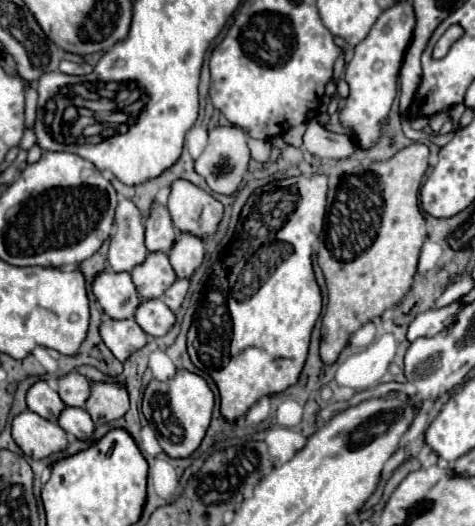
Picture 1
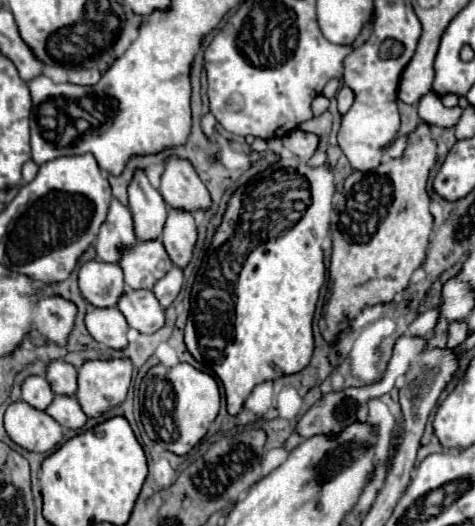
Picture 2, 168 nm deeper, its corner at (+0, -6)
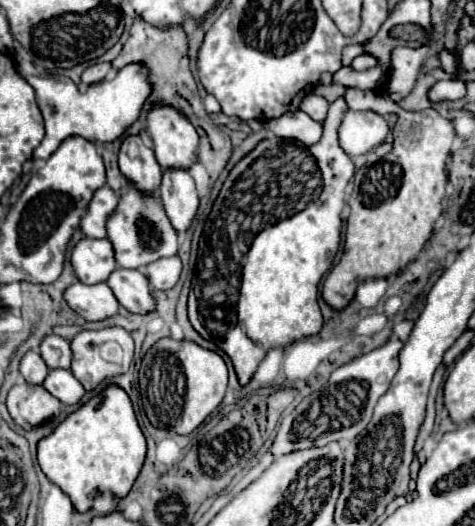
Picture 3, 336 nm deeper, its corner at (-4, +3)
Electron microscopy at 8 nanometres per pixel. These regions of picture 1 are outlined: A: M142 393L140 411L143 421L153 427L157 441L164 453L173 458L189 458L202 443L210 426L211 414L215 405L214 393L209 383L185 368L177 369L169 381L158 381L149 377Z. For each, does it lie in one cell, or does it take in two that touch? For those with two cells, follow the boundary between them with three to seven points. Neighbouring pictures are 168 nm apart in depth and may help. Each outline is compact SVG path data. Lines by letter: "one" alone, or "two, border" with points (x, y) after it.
A: one

